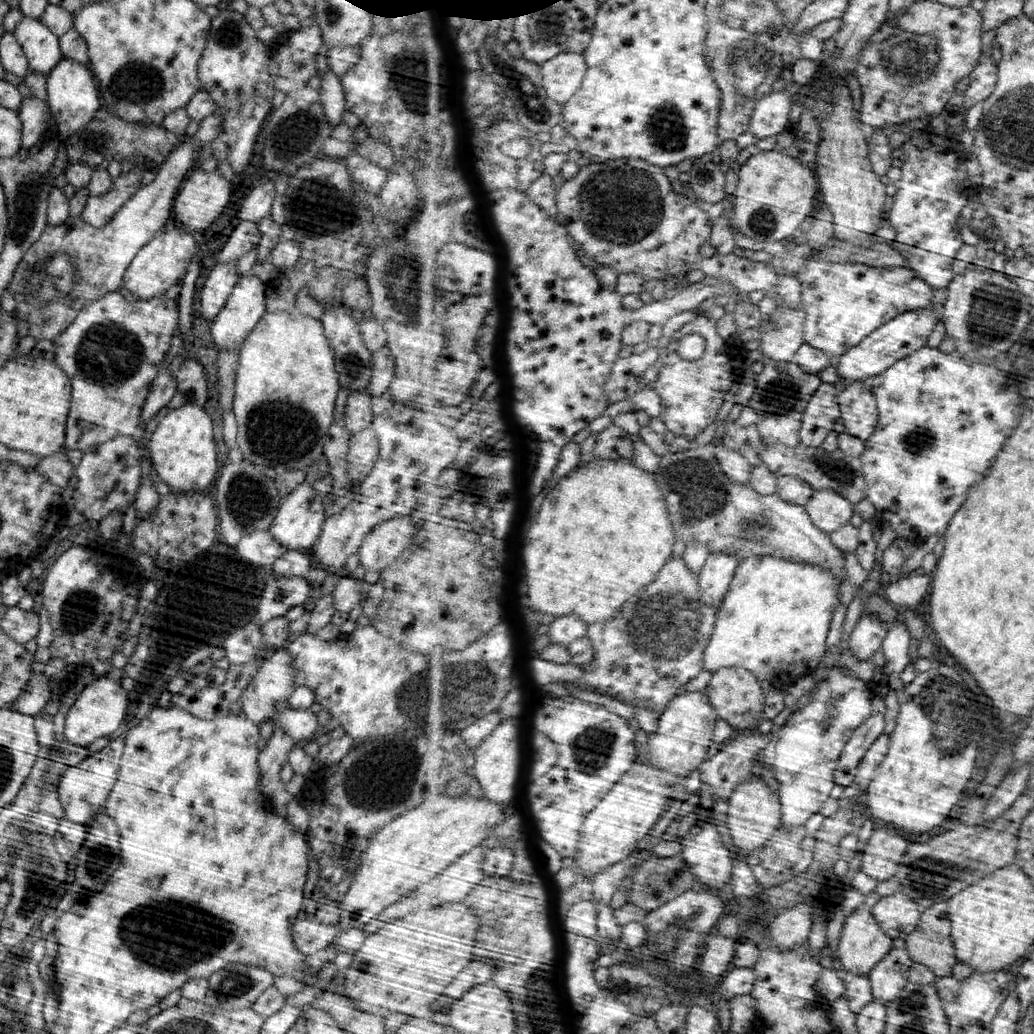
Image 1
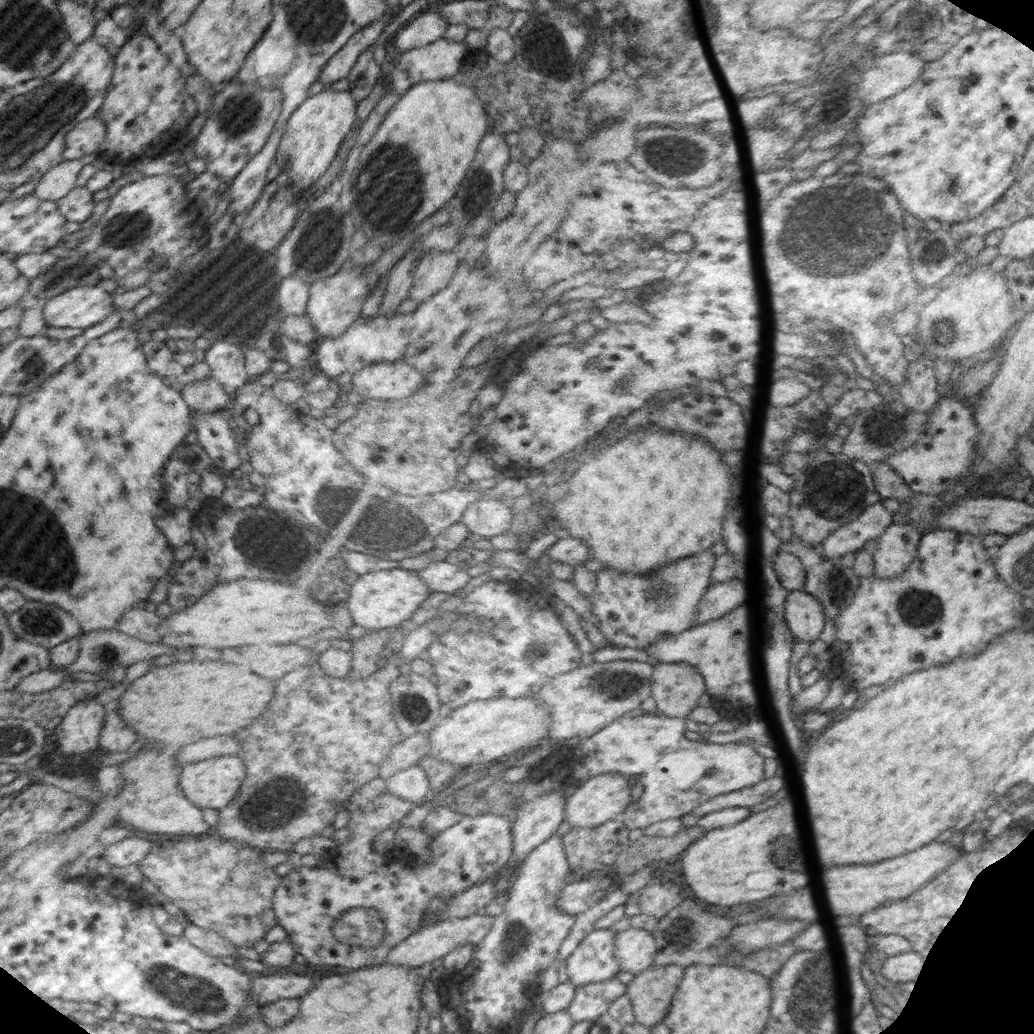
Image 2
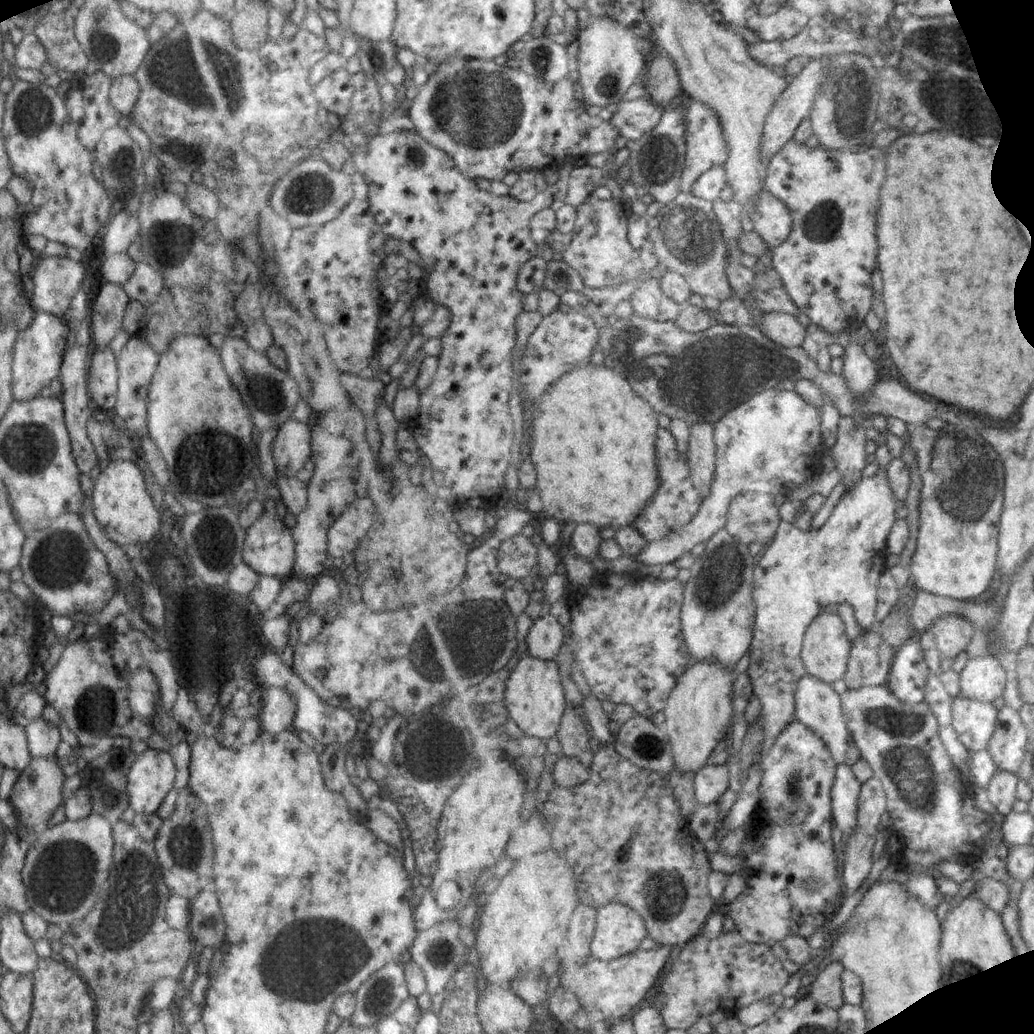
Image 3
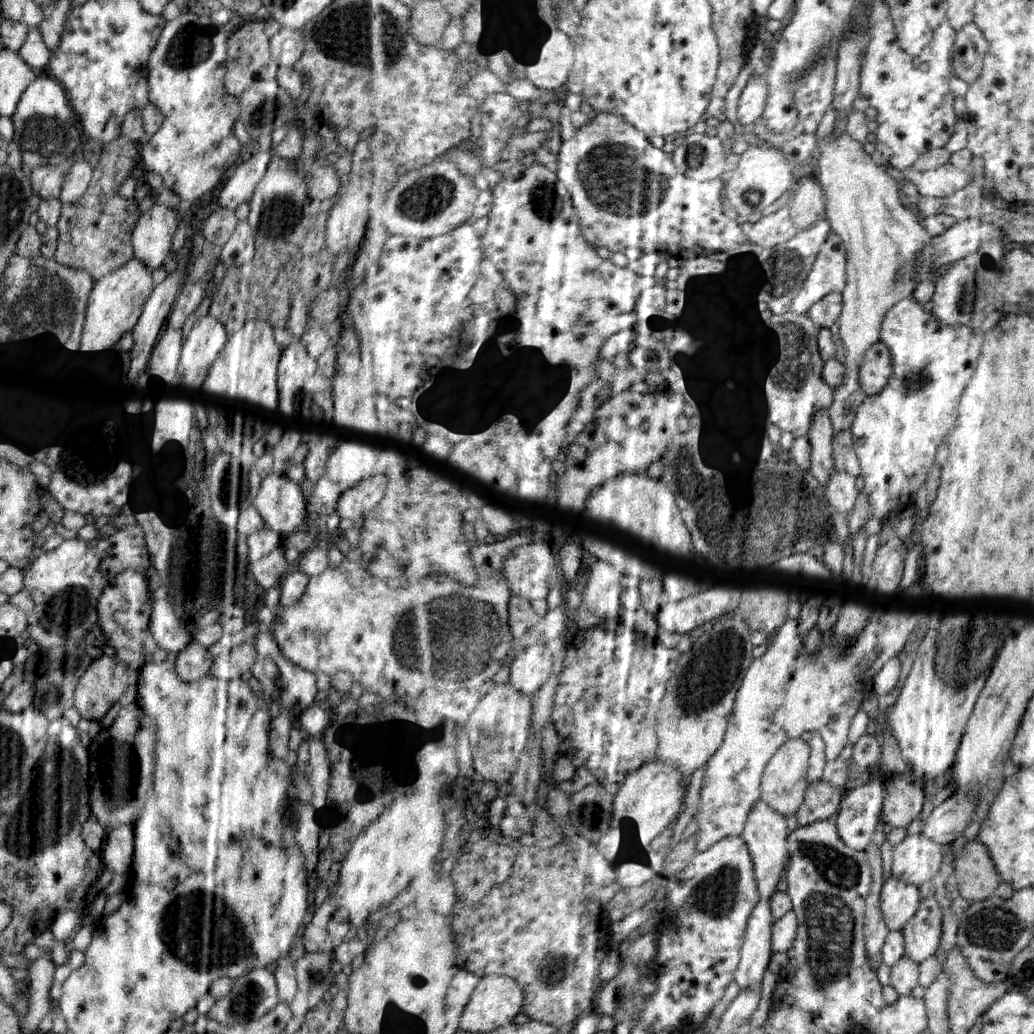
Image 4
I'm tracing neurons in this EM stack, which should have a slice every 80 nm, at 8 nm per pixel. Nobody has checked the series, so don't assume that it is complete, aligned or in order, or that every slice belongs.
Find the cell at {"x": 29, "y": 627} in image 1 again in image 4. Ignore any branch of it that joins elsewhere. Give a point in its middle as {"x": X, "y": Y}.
{"x": 8, "y": 623}

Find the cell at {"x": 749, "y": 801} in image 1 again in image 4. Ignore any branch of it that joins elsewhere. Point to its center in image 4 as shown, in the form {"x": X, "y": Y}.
{"x": 785, "y": 784}

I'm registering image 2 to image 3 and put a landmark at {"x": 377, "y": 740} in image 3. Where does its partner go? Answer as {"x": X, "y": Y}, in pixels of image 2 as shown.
{"x": 238, "y": 493}

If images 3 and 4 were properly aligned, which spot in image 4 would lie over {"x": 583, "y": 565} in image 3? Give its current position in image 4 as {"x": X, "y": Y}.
{"x": 594, "y": 604}

